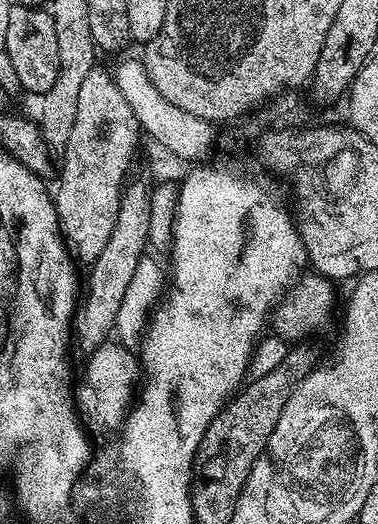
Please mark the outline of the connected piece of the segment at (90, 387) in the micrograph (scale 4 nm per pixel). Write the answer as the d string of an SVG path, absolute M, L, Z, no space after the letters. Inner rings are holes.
M118 340L104 341L89 353L84 370L84 378L77 385L74 399L79 413L87 420L87 423L96 428L106 426L117 427L123 423L128 409L134 400L134 393L140 374L140 367L132 351L126 344Z

